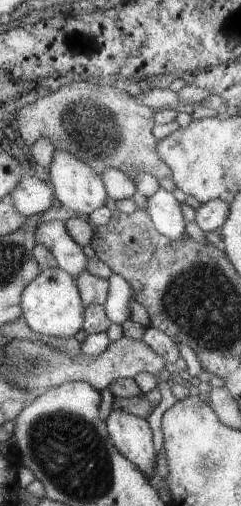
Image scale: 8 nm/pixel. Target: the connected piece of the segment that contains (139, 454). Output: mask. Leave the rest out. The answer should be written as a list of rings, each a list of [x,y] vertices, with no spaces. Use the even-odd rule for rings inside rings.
[[[111,407],[106,415],[105,425],[116,451],[131,461],[136,469],[140,469],[144,477],[152,477],[156,453],[146,419]]]

